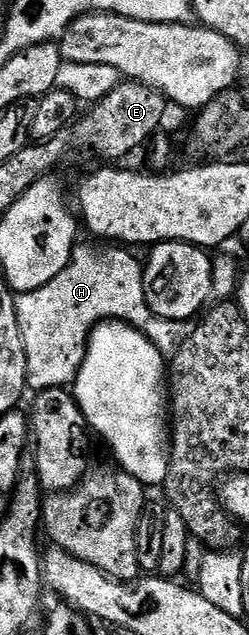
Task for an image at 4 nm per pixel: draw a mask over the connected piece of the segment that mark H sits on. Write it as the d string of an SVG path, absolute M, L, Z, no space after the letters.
M76 244L63 273L37 290L20 292L16 297L16 321L23 337L24 353L27 357L26 386L33 391L53 387L67 387L76 382L78 371L85 359L89 335L102 321L129 323L145 336L164 355L172 354L181 340L178 322L155 315L147 305L144 268L137 259L123 247L103 251L91 246Z

